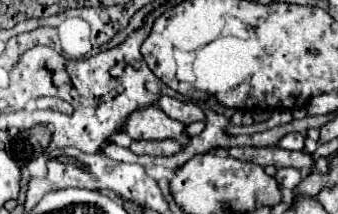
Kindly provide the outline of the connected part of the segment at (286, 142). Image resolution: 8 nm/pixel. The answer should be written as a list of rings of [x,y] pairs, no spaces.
[[[287,134],[287,136],[283,136],[281,140],[279,140],[279,148],[283,148],[283,150],[303,150],[303,140],[305,140],[305,136],[303,134]]]

